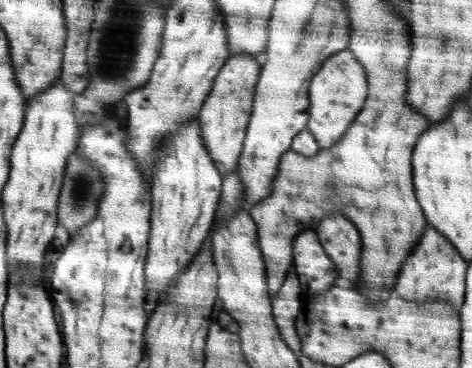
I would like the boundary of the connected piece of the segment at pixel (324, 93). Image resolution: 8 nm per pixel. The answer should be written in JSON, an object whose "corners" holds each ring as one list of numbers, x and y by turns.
{"corners":[[349,49,334,53,325,61,310,84,310,117,306,130,313,135,319,149,333,148,345,135,368,94,366,71,361,63,357,63,354,53]]}

